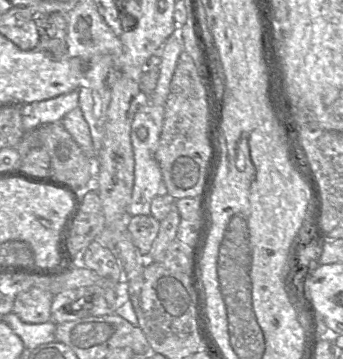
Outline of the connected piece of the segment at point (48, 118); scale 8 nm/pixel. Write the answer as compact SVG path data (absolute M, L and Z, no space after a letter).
M78 90L48 100L27 103L33 104L33 111L30 115L23 116L23 128L26 132L32 131L43 124L60 122L67 113L78 107L78 103Z

